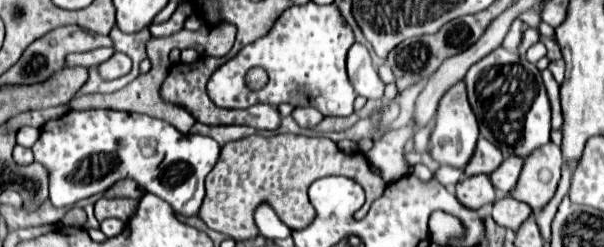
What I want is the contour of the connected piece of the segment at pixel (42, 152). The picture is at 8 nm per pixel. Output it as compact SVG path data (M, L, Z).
M71 110L63 118L47 122L41 128L41 136L39 136L37 144L33 146L33 154L35 154L35 162L41 162L49 172L51 204L55 208L73 206L75 202L79 202L83 198L89 198L99 192L103 194L103 190L109 190L119 180L131 178L145 192L151 192L159 198L163 198L165 202L169 202L175 212L179 212L183 216L195 216L203 202L203 196L205 196L205 186L203 186L205 176L213 170L215 162L219 160L221 146L209 136L181 134L177 128L173 128L171 124L167 124L163 120L153 120L149 116L125 114L125 112L113 112L113 110L105 110L105 112L107 112L107 116L103 118L103 126L99 124L101 110Z

